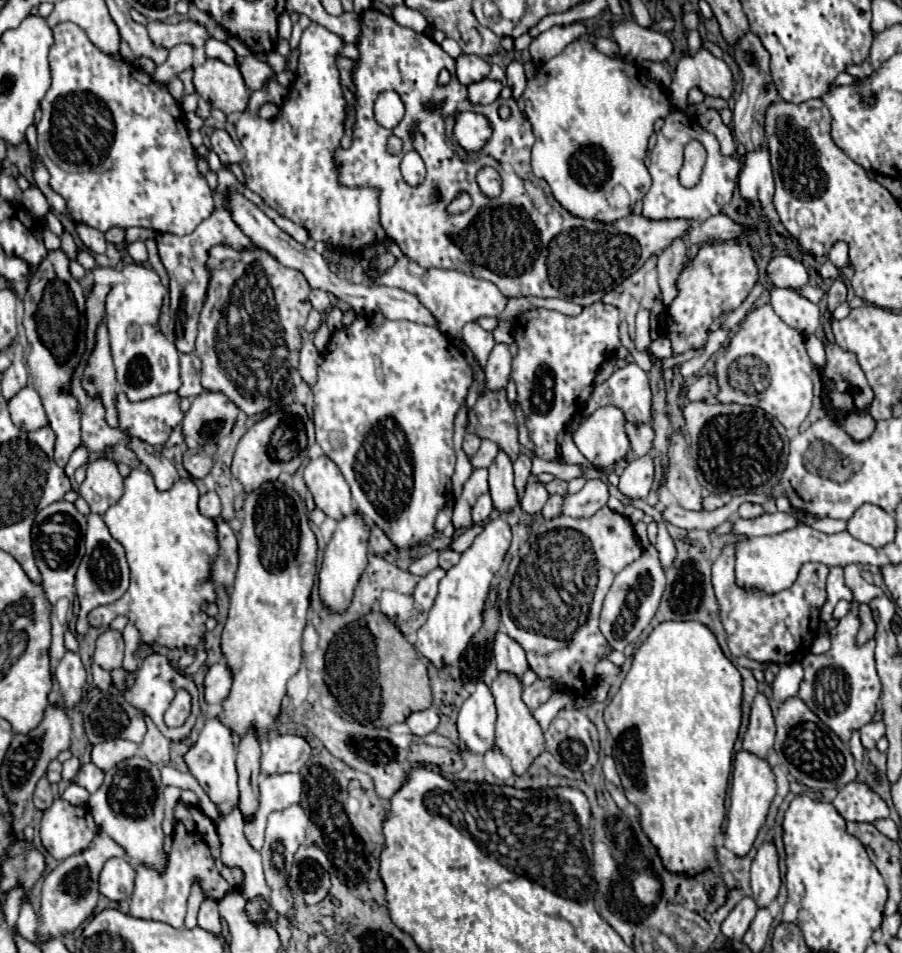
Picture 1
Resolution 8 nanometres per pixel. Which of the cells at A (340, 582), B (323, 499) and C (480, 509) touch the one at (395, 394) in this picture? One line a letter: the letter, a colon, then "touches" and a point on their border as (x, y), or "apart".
A: touches (362, 515)
B: touches (343, 477)
C: apart

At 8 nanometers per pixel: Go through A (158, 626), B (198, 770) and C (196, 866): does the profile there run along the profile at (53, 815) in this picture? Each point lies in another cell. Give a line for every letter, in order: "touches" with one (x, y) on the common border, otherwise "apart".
A: apart
B: apart
C: apart

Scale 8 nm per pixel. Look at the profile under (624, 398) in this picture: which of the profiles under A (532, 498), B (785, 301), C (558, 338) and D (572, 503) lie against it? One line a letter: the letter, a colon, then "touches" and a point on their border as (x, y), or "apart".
A: apart
B: apart
C: touches (587, 400)
D: apart

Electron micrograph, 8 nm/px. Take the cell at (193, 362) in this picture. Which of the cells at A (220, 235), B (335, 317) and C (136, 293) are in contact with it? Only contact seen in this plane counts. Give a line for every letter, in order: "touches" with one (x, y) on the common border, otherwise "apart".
A: touches (186, 352)
B: apart
C: touches (179, 372)

